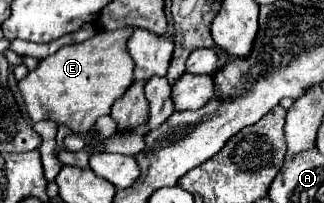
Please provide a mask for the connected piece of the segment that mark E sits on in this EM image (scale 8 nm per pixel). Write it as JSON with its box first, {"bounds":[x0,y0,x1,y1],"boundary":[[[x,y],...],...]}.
{"bounds":[18,28,134,136],"boundary":[[[132,28],[98,32],[82,44],[64,46],[56,54],[40,60],[38,66],[18,82],[18,92],[32,122],[50,120],[58,126],[66,124],[72,134],[86,136],[100,116],[110,114],[112,104],[132,84],[134,62],[130,62],[130,54],[126,54],[126,38],[130,32]]]}

